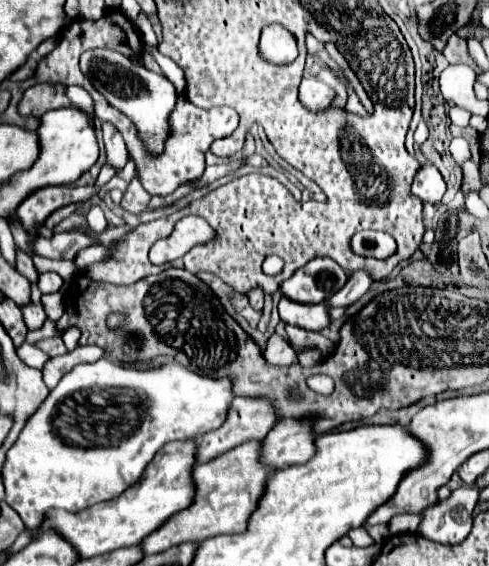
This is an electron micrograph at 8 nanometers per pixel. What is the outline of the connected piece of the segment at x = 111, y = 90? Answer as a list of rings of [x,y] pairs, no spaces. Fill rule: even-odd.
[[[88,49],[88,51],[84,51],[80,55],[80,69],[90,79],[94,89],[98,89],[112,107],[120,109],[136,123],[140,137],[146,143],[146,149],[152,155],[162,153],[164,139],[168,137],[166,117],[168,117],[170,109],[174,107],[174,101],[178,95],[172,81],[160,73],[148,71],[142,65],[134,65],[128,57],[124,57],[122,53],[112,51],[112,49]],[[148,95],[150,95],[150,103],[148,103]]]

